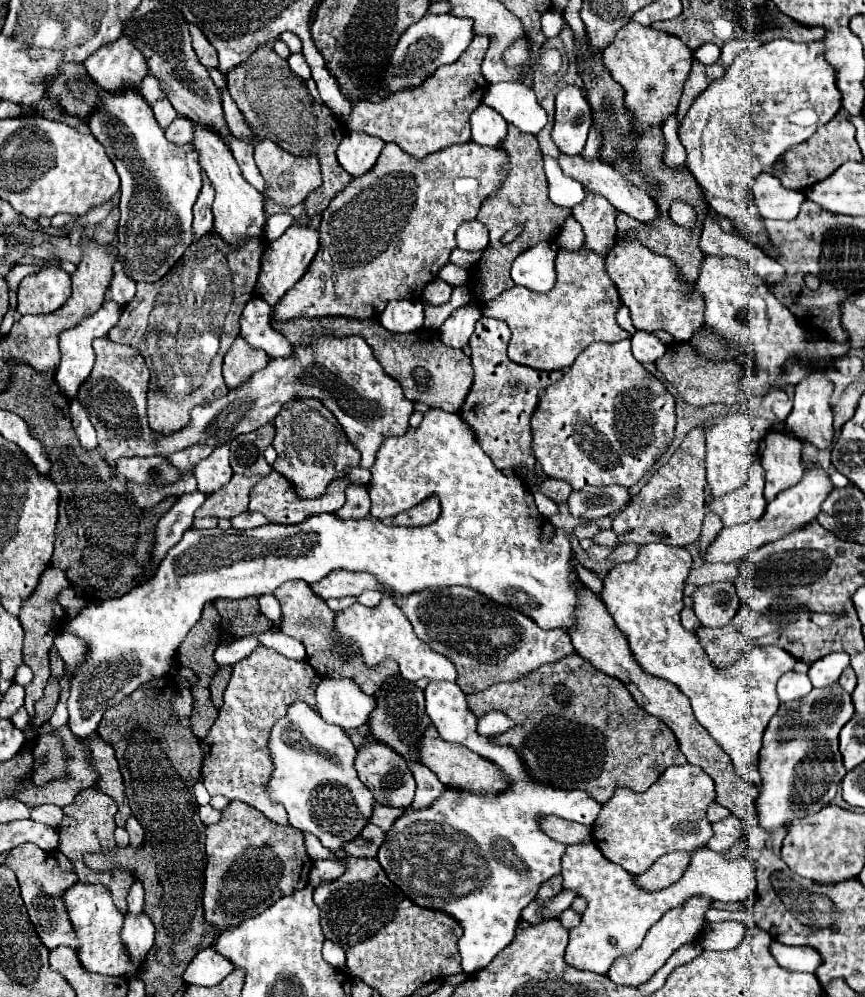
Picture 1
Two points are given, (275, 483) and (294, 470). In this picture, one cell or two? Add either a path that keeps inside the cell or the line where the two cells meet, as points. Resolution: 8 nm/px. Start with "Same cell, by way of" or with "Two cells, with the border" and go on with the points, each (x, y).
Two cells, with the border (273, 470), (278, 471), (278, 473), (284, 475), (286, 479), (289, 479), (294, 484), (294, 487), (297, 487), (298, 495), (301, 495), (303, 498)

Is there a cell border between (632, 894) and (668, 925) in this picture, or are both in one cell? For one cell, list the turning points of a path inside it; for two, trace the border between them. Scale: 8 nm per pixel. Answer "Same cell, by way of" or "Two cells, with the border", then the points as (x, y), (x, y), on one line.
Two cells, with the border (637, 951), (646, 933), (650, 931), (656, 921), (662, 918), (666, 911), (686, 903), (690, 897), (696, 897)

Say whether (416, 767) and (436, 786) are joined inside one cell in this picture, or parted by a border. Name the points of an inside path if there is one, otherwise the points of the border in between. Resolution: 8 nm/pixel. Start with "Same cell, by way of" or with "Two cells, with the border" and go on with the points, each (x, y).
Same cell, by way of (427, 776)

